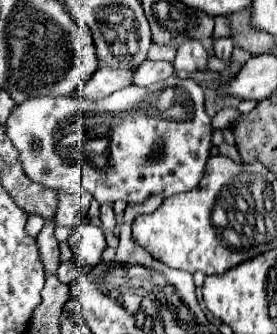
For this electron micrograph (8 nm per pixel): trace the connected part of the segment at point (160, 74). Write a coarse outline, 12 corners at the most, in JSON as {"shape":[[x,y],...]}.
{"shape":[[145,60],[133,84],[149,86],[173,74],[171,62]]}

